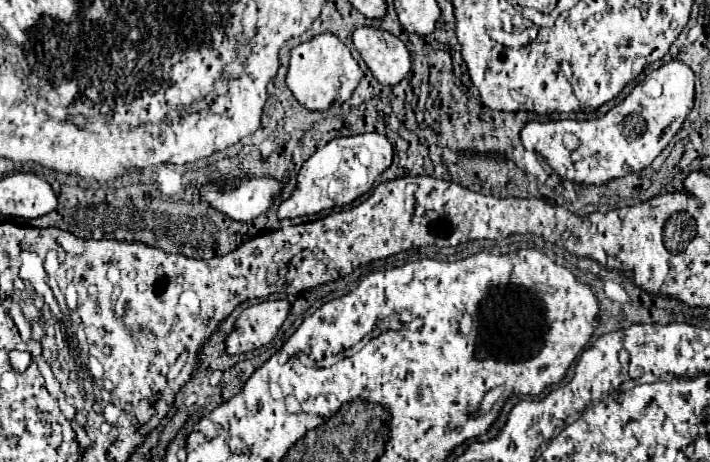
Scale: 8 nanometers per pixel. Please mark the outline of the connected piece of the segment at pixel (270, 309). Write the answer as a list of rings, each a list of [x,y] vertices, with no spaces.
[[[286,299],[262,301],[244,309],[226,339],[226,351],[230,355],[240,355],[268,345],[280,331],[288,313],[290,303]]]

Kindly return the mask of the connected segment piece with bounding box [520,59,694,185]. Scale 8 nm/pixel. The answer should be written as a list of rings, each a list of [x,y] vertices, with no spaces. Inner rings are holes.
[[[674,59],[660,69],[656,69],[656,79],[662,83],[664,91],[658,99],[648,99],[640,85],[614,109],[610,109],[604,117],[592,121],[570,121],[558,119],[550,123],[530,121],[522,129],[522,143],[526,151],[534,151],[544,157],[544,161],[552,167],[554,173],[584,185],[606,185],[610,179],[618,179],[626,175],[624,165],[628,165],[629,172],[640,173],[648,167],[660,151],[670,143],[670,139],[680,131],[684,119],[688,117],[694,105],[694,73],[692,69]],[[566,133],[574,133],[580,139],[580,161],[572,159],[572,153],[562,145],[562,137]]]

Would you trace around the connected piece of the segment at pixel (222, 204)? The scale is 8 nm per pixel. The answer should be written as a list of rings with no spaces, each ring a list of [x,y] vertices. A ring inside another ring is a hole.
[[[246,177],[238,189],[230,189],[220,193],[214,183],[204,185],[200,189],[202,201],[210,203],[224,215],[236,221],[250,221],[268,211],[272,205],[272,197],[280,193],[280,181],[272,177]]]

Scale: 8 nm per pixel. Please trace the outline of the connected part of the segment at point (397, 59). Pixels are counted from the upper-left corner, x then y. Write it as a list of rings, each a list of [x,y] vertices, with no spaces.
[[[360,27],[354,31],[354,47],[382,85],[400,83],[410,71],[410,53],[392,33]]]

